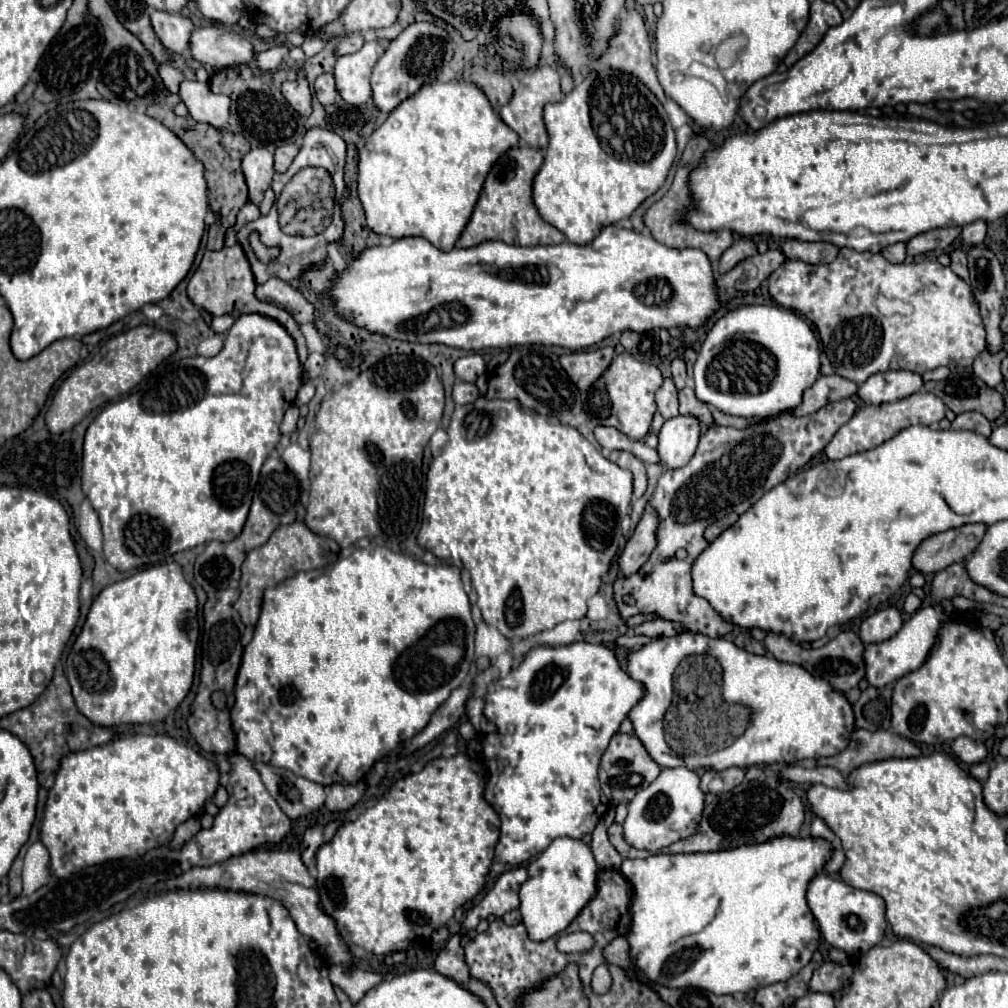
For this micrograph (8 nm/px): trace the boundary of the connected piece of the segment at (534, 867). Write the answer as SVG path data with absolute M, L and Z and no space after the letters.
M570 837L554 839L538 859L532 859L528 863L528 879L520 889L520 913L532 941L546 941L564 931L574 921L574 917L596 895L598 873L600 868L590 845Z

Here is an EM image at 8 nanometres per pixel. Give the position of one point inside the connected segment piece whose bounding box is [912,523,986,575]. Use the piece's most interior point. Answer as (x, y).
(937, 552)

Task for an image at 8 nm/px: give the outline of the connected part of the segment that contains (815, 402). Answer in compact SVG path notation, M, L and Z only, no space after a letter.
M820 375L816 383L804 391L804 401L794 409L796 415L810 415L822 409L824 405L832 401L840 401L846 397L852 397L856 393L856 383L840 377L840 375Z

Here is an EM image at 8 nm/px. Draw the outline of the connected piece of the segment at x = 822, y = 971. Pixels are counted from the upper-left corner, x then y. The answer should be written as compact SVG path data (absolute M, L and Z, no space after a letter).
M826 961L814 971L808 983L808 989L818 993L838 993L846 987L846 983L850 981L850 975L852 975L850 965L842 967L842 965L832 965L832 961Z

